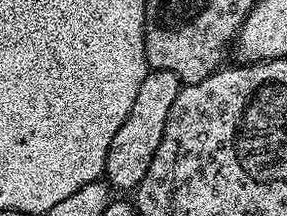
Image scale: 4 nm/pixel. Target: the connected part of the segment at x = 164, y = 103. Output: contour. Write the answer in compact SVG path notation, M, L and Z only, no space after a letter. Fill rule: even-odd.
M151 69L147 77L143 77L143 85L139 85L139 93L135 93L131 113L127 113L127 121L119 125L119 133L115 133L111 140L111 149L107 149L104 178L110 188L117 190L118 187L121 190L118 192L129 193L141 184L143 177L147 177L151 157L155 157L155 149L159 149L159 141L163 141L163 129L167 125L171 105L175 105L175 97L179 97L182 86L175 73Z

